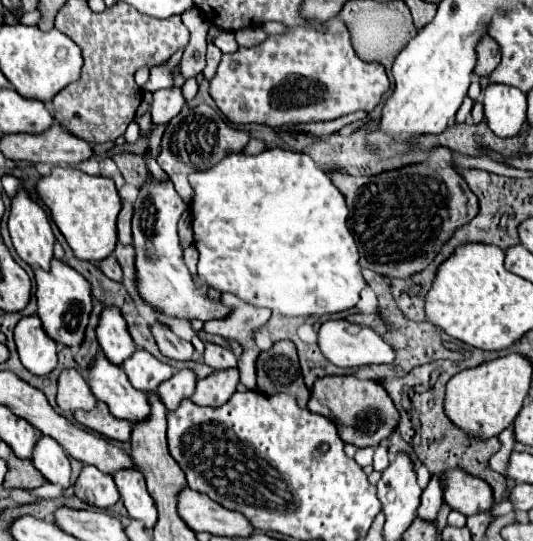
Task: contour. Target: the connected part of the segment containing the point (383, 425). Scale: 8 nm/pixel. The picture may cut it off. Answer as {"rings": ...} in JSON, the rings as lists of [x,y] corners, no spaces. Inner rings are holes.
{"rings":[[[340,375],[340,377],[322,377],[314,383],[312,395],[308,401],[308,409],[312,413],[324,415],[332,419],[338,427],[340,439],[344,443],[352,443],[354,447],[376,447],[384,439],[392,435],[400,421],[400,413],[394,407],[392,399],[388,397],[386,389],[378,381],[358,379],[354,375]]]}

